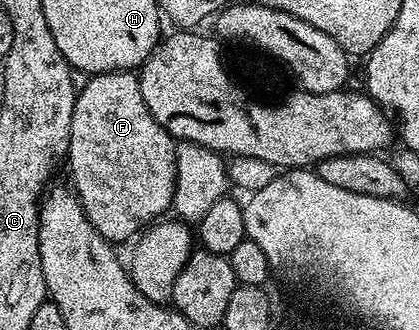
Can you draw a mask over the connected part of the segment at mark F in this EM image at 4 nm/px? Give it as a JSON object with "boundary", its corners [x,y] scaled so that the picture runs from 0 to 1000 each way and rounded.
{"boundary":[[[258,212],[210,233],[203,267],[181,282],[169,418],[160,427],[155,470],[158,488],[169,488],[167,561],[189,591],[203,655],[258,733],[286,739],[301,721],[320,724],[334,700],[396,652],[396,636],[411,633],[420,439],[420,421],[408,415],[401,394],[365,364],[337,291],[337,255],[320,221]]]}

